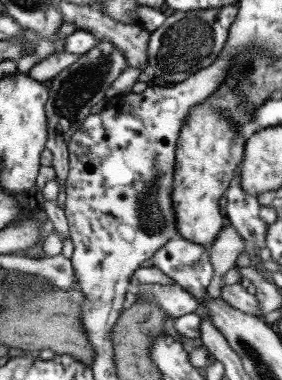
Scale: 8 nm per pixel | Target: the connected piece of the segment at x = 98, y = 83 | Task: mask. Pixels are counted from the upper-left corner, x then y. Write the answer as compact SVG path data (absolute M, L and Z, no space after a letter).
M98 40L98 44L82 54L75 63L64 68L51 80L48 100L45 106L47 116L47 142L46 153L53 155L52 167L57 174L56 180L59 184L59 196L57 204L65 208L67 177L69 172L70 154L68 144L75 130L79 130L82 122L90 116L90 110L101 100L105 100L105 92L119 75L127 68L127 59L108 40Z

